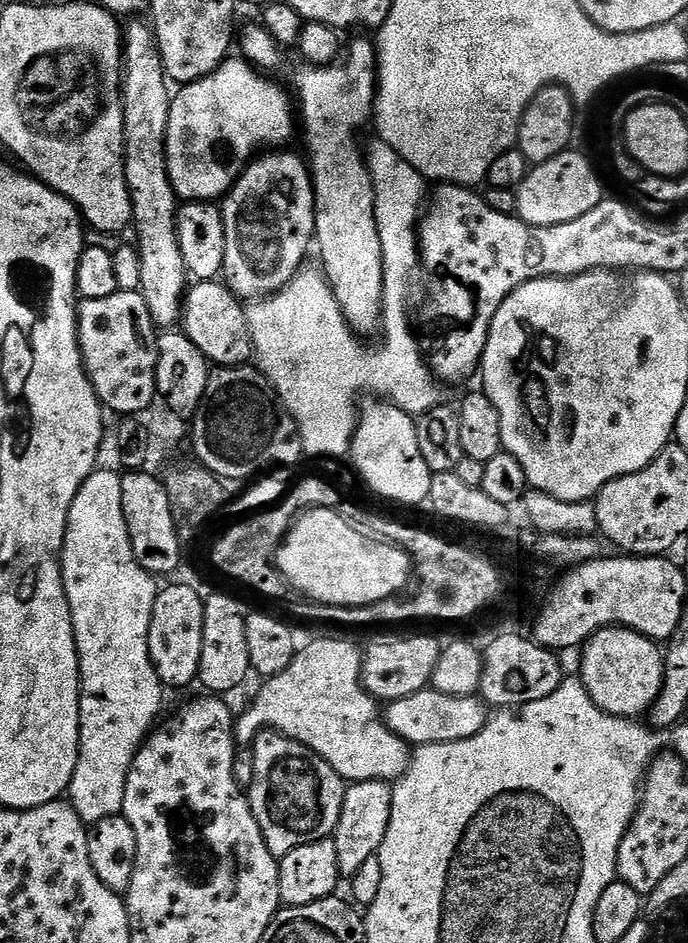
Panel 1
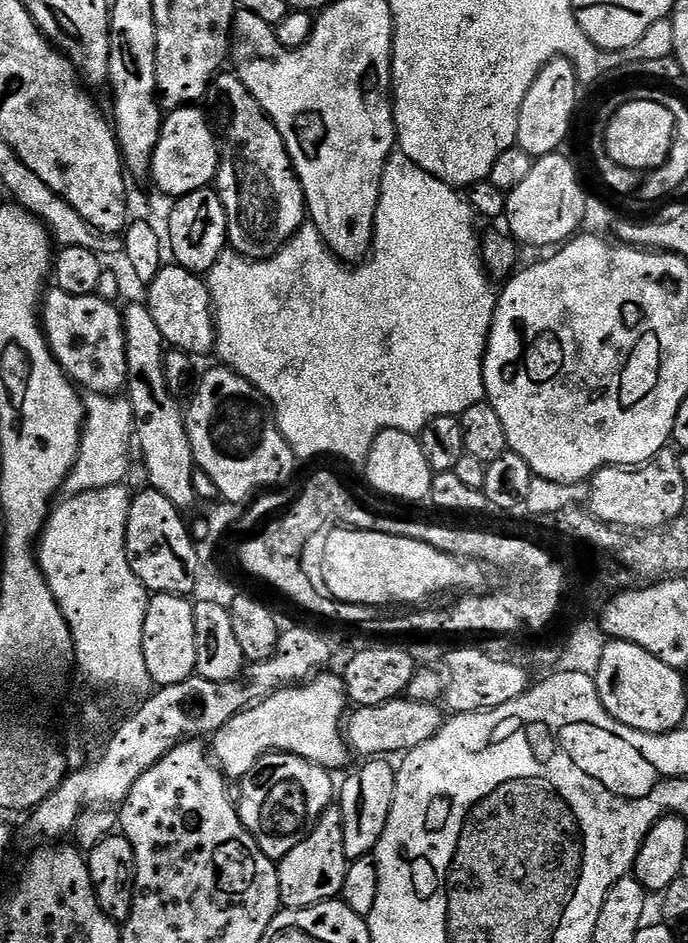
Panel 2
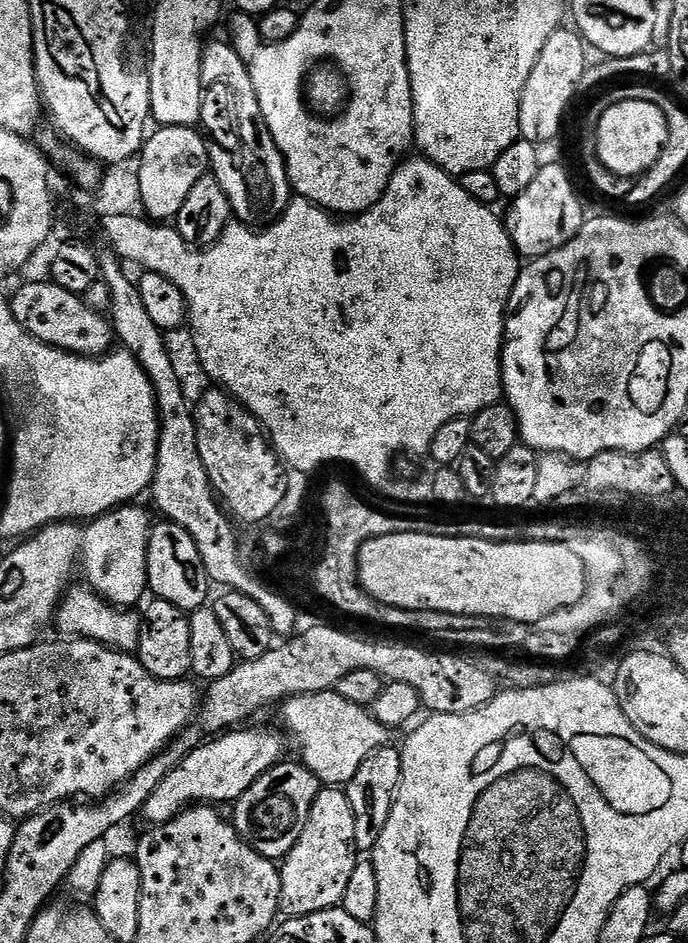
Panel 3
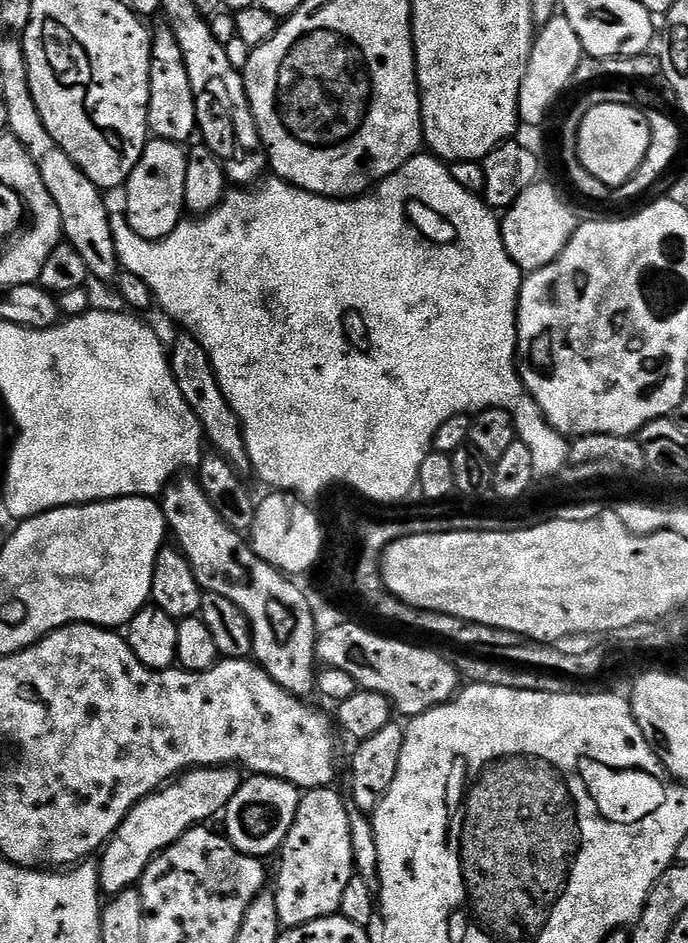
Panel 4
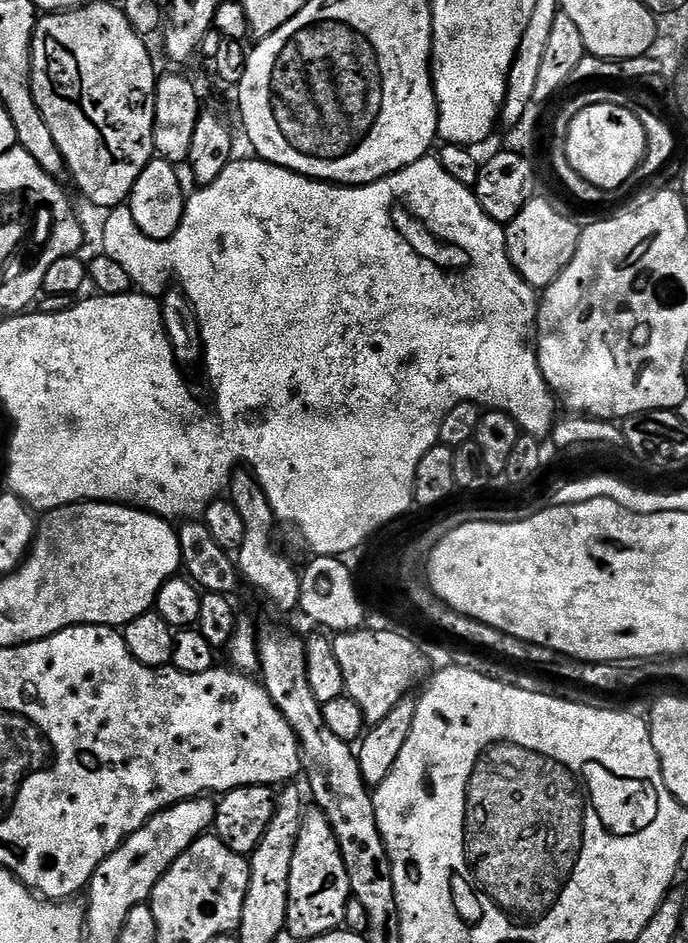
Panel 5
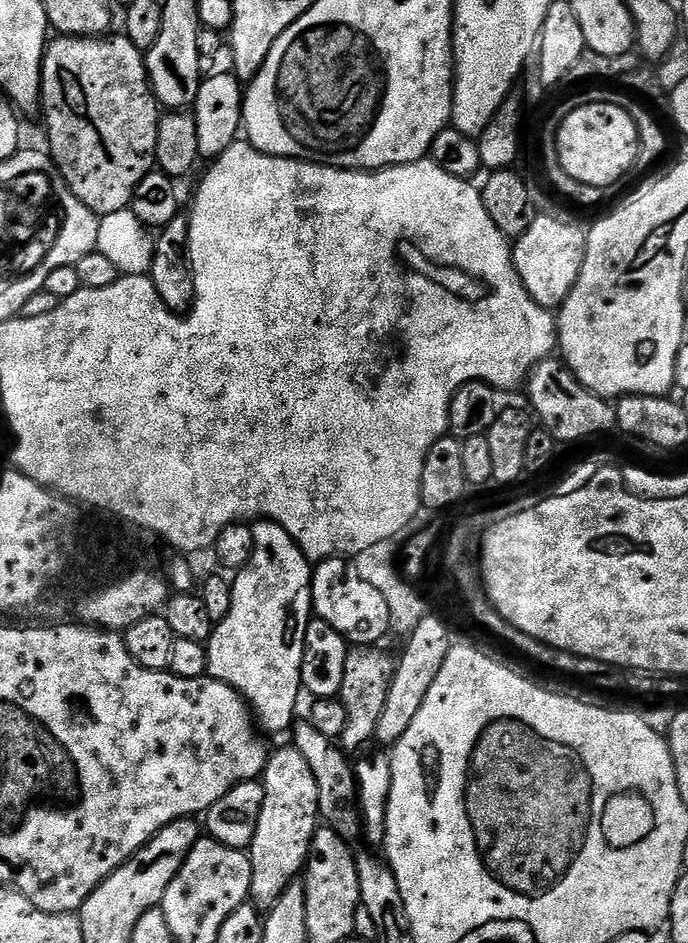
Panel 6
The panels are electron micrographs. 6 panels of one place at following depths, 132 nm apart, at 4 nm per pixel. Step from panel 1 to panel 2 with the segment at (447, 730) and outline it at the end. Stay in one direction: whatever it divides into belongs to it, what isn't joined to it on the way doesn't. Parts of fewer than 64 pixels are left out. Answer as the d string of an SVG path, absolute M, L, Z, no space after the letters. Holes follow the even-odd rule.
M407 698L391 700L382 706L356 708L346 720L346 743L360 758L388 758L391 752L403 754L430 742L446 723L446 712L440 704L414 702Z

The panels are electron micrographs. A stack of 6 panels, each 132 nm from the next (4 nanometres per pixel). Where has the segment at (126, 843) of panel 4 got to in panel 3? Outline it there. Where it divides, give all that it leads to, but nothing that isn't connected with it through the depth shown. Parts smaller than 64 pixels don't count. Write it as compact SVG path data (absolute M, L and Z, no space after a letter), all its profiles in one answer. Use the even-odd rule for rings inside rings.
M247 728L229 731L219 738L209 739L212 740L209 744L201 743L193 748L179 766L162 778L158 790L150 794L142 809L142 816L149 820L147 823L152 826L165 824L193 806L231 805L254 786L262 773L285 759L283 735L280 737L268 728Z

